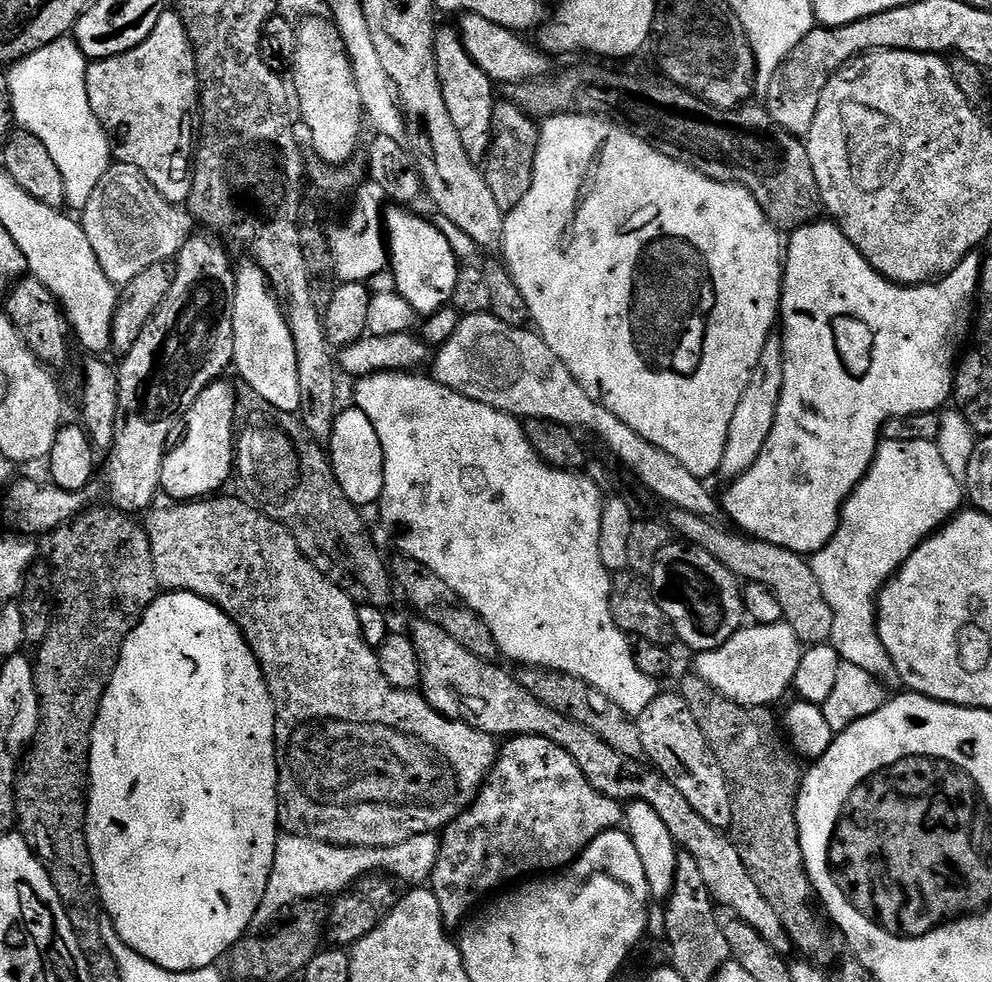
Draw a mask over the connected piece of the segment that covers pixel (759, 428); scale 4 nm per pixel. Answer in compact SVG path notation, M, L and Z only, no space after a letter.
M773 334L762 350L762 358L758 358L758 366L750 378L750 386L746 386L746 394L742 394L742 402L738 402L738 410L734 410L734 419L730 422L730 434L726 434L726 450L722 453L722 466L719 475L731 482L746 474L750 466L762 454L762 446L766 446L766 438L770 438L770 430L774 430L774 422L778 414L778 402L782 398L782 378L784 377L784 346L779 335Z

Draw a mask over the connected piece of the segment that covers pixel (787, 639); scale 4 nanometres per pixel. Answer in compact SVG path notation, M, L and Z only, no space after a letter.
M786 623L741 627L721 648L695 653L695 675L726 699L751 708L767 708L783 698L794 685L802 645Z

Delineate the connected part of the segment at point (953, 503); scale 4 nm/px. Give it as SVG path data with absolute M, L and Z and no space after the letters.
M884 440L877 447L870 470L861 478L860 485L848 495L844 509L840 511L840 525L834 538L830 538L825 548L810 556L814 578L818 578L818 586L822 586L822 594L836 619L830 643L838 650L843 663L859 666L866 670L866 674L874 674L874 678L878 678L885 686L900 684L898 670L894 670L894 662L890 654L886 654L882 638L876 634L876 602L880 590L899 572L906 558L914 554L920 543L943 528L961 511L963 504L960 503L965 503L965 500L966 492L962 482L950 474L949 467L946 462L942 462L942 454L938 454L938 446L933 441Z

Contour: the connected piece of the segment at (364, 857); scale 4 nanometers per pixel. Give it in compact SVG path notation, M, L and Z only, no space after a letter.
M435 832L418 834L389 848L342 848L339 844L327 844L305 836L277 835L270 882L256 911L255 923L260 926L271 924L276 914L293 902L335 897L364 876L387 874L397 881L405 880L408 886L423 885L438 862L439 849L440 836Z

